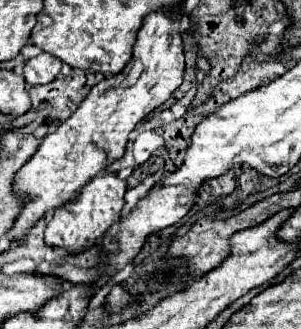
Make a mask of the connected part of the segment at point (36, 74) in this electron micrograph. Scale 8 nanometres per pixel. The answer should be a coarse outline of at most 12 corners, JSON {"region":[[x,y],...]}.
{"region":[[41,53],[25,63],[29,85],[47,85],[61,73],[61,59]]}

